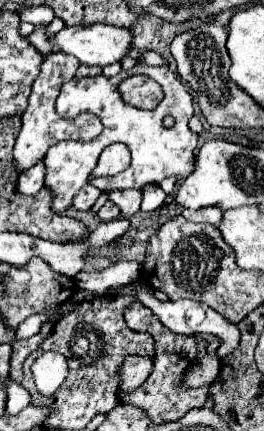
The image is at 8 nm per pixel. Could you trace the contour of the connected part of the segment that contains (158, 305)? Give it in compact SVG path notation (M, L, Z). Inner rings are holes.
M142 284L138 286L138 290L134 292L134 298L148 306L158 318L160 322L172 330L172 332L180 332L180 334L212 334L212 336L218 336L220 338L220 358L226 358L230 356L236 348L238 348L238 342L240 342L240 332L236 328L236 324L228 322L226 318L222 318L220 314L216 314L212 308L204 306L204 304L196 304L192 300L180 300L180 302L158 302L152 292L148 292Z

